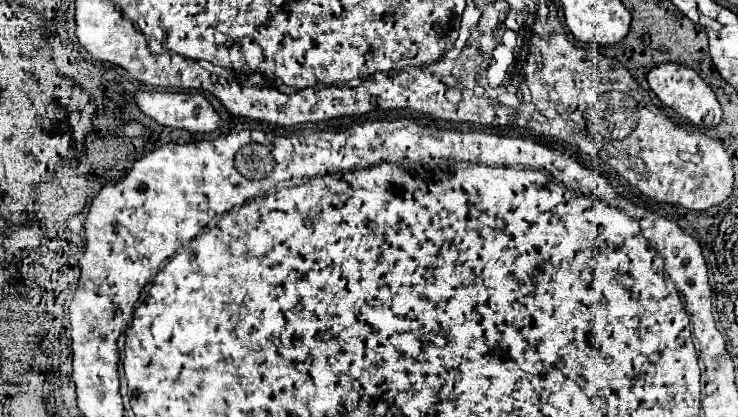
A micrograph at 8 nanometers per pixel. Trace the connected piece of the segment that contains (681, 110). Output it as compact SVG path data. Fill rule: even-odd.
M674 62L660 64L660 66L656 66L656 68L652 68L648 72L648 82L650 82L650 88L656 92L656 96L660 98L660 102L664 106L672 108L674 112L678 112L680 116L688 118L696 126L704 128L704 126L710 126L712 122L714 122L712 126L720 124L720 120L722 120L722 108L720 108L720 104L718 104L712 88L692 68L688 68L684 64L674 64ZM708 114L712 116L712 120L708 118Z

